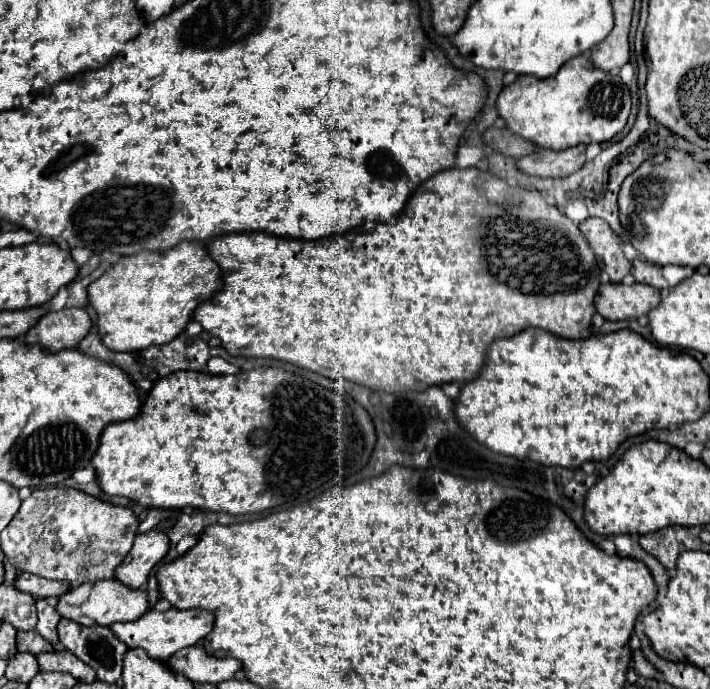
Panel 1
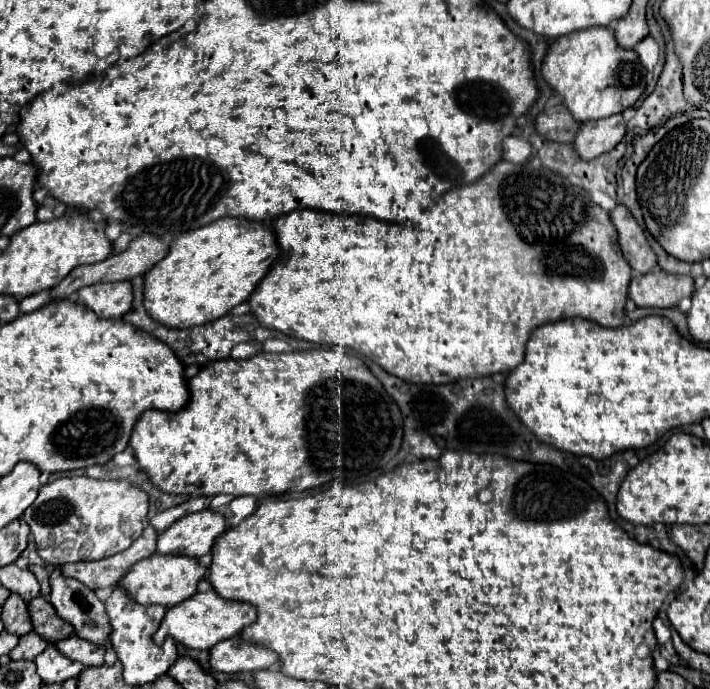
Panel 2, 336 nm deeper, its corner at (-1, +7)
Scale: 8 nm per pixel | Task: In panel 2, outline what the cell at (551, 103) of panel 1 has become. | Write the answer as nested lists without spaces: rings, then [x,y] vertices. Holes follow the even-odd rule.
[[[590,28],[572,32],[550,44],[544,62],[542,78],[562,96],[562,104],[570,110],[576,122],[590,122],[620,114],[636,104],[644,92],[646,68],[640,64],[634,50],[624,50],[616,44],[610,28]]]

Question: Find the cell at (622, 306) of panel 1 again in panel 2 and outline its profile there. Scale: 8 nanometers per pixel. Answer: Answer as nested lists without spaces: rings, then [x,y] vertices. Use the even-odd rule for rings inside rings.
[[[654,270],[648,274],[634,274],[628,286],[628,296],[636,306],[642,308],[672,308],[684,296],[690,296],[692,290],[694,282],[690,276],[676,276]]]

